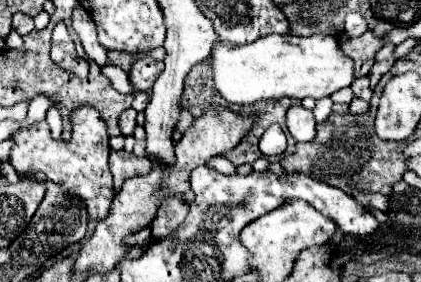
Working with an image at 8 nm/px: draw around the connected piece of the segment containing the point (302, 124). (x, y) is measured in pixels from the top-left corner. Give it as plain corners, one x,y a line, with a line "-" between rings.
290,106
286,114
286,126
288,132
296,142
310,142
316,136
316,122
310,110
302,106

